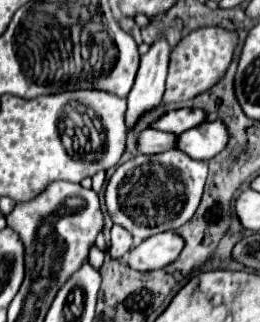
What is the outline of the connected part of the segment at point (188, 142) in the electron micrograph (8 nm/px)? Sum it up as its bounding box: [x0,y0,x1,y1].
[175,120,229,160]

